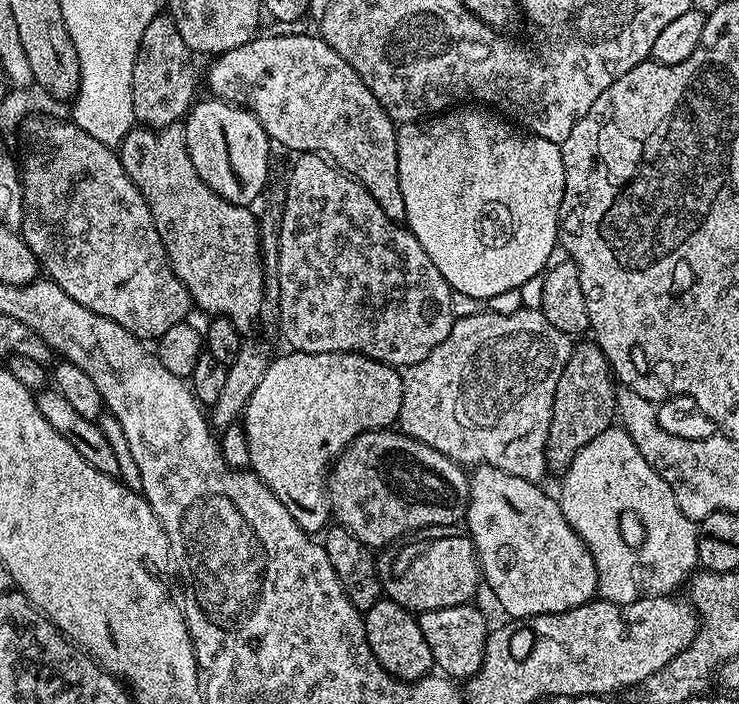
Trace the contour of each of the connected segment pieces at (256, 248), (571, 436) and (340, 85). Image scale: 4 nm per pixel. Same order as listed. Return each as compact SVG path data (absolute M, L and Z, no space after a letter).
M177 122L165 128L133 127L118 146L120 161L130 174L134 186L146 198L154 226L162 238L162 246L168 255L174 274L186 286L197 309L208 312L209 317L224 316L232 320L234 326L247 330L266 307L264 298L264 267L260 261L260 226L257 213L251 207L226 202L194 170L186 146L186 130L183 123Z
M588 338L581 339L573 347L570 358L566 358L566 366L562 366L558 386L554 390L554 410L550 418L550 434L546 434L544 451L546 462L553 473L556 471L556 474L562 474L566 471L574 454L578 454L578 450L582 450L586 442L598 438L602 430L613 427L618 416L617 387L613 370L599 344Z
M319 34L313 36L264 36L257 35L255 40L246 42L242 46L234 46L234 50L222 52L219 56L211 61L212 64L208 68L208 88L213 97L218 100L225 100L227 104L236 104L240 108L246 108L254 114L254 118L258 118L258 122L262 126L262 130L266 130L269 141L281 144L284 148L289 148L292 154L302 152L314 152L323 154L327 159L331 160L341 172L348 173L353 180L357 180L359 184L364 185L365 190L373 196L378 202L378 206L382 206L382 210L386 214L386 218L400 222L404 220L406 214L406 201L402 199L402 186L398 182L398 154L396 153L396 129L397 125L386 114L386 110L378 102L378 98L374 98L374 94L366 86L366 82L362 82L362 78L355 70L344 61L343 58L328 45L324 37Z

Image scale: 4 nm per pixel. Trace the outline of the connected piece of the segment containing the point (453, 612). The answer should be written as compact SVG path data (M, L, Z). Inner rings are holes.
M469 602L446 606L442 610L426 610L418 616L422 638L426 638L426 646L430 646L433 665L443 675L460 682L467 682L482 666L484 647L490 631L487 618L474 605Z

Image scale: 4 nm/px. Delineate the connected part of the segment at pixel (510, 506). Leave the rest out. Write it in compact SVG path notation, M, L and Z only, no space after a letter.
M485 463L475 465L468 477L468 514L466 517L468 528L466 527L466 532L467 535L472 537L472 544L476 547L476 559L480 561L483 583L486 588L489 588L496 595L501 610L508 616L517 616L521 622L527 621L533 616L541 616L542 614L553 616L559 612L570 610L574 606L582 606L587 600L591 600L597 595L594 558L590 554L588 547L582 542L582 538L570 526L570 522L566 522L566 518L560 509L559 499L555 495L547 496L540 487L539 483L526 478L518 478L514 474L506 474L506 470L498 470L494 466Z

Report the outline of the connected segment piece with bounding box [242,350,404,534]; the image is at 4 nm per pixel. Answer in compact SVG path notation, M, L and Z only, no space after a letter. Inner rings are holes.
M288 350L285 351L285 353L285 356L280 356L277 360L275 357L275 359L269 363L266 374L262 374L262 382L258 382L258 386L254 386L254 394L250 394L248 405L244 407L242 427L246 434L246 446L250 446L250 462L248 463L248 468L255 472L257 478L272 491L274 498L278 498L278 502L282 502L282 506L286 506L286 510L290 512L290 518L294 518L294 522L298 522L298 526L302 526L304 532L320 534L323 533L330 524L330 493L328 491L326 477L329 475L336 457L348 447L351 440L358 438L362 433L384 430L399 421L404 378L391 364L383 364L377 360L372 360L369 356L360 355L359 352L310 354L309 352L293 352Z

